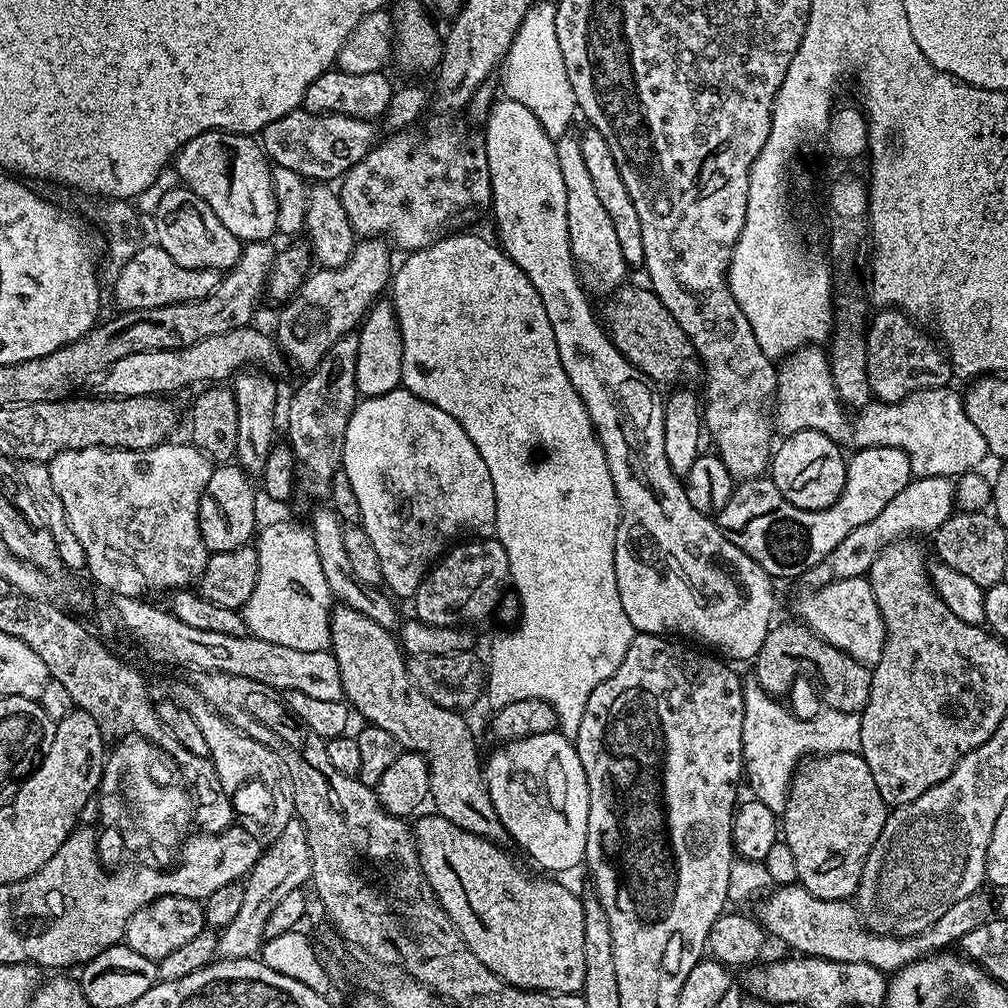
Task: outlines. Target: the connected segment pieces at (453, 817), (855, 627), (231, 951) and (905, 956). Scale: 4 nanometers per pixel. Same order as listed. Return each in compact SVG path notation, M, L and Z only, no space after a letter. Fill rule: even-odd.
M346 604L333 607L330 618L330 651L338 662L338 674L342 674L342 690L344 700L353 709L356 708L365 716L367 723L374 728L387 730L394 734L401 749L410 752L421 752L428 762L430 770L430 804L433 804L435 815L454 822L462 830L470 830L474 834L484 836L497 842L505 839L506 833L498 818L498 810L494 810L494 802L490 802L488 782L484 778L482 756L476 749L476 736L472 728L463 720L461 713L454 708L438 706L410 678L405 653L400 647L399 639L389 629L378 626L366 614L360 614Z
M864 576L836 580L833 584L823 584L808 593L796 604L796 612L802 623L814 634L818 634L830 646L850 654L858 662L875 666L882 658L884 640L888 635L874 598L874 590Z
M299 818L289 820L288 825L280 832L280 837L267 845L266 851L243 881L242 907L238 910L234 922L230 922L219 935L216 947L217 957L225 960L246 960L259 953L266 937L266 922L282 898L290 890L304 888L312 878L312 855L310 842L304 829L304 821Z
M799 883L785 884L769 891L759 901L758 919L767 933L772 935L773 932L786 947L793 948L793 953L834 962L866 962L866 966L874 966L880 972L895 974L924 956L951 949L966 934L970 934L974 926L982 926L993 919L994 900L986 892L981 890L962 898L962 902L954 902L954 906L950 906L938 922L926 926L926 930L917 936L883 936L871 932L855 903L814 898L814 894L800 887Z

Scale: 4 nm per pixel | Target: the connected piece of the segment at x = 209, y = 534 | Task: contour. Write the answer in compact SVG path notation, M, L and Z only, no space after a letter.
M224 462L213 467L210 482L206 482L206 490L198 506L198 526L202 534L202 542L206 542L209 553L238 550L253 539L258 528L256 492L258 496L258 488L253 477L243 472L239 464Z

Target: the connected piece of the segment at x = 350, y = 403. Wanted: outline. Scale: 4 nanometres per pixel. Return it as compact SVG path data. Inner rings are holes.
M349 334L341 338L340 341L328 351L322 358L322 362L317 368L311 369L308 381L297 390L292 396L292 401L288 404L288 440L290 445L290 451L296 459L298 465L298 492L299 495L304 496L322 496L327 497L331 490L331 479L334 478L334 474L341 471L344 462L344 447L346 446L346 426L350 426L350 414L355 410L358 403L358 393L356 390L356 363L358 362L358 335Z

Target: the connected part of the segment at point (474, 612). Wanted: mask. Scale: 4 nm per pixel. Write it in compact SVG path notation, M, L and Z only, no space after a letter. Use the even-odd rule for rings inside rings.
M472 538L467 542L457 543L437 559L424 577L422 586L418 586L414 597L415 619L421 624L439 628L464 626L467 625L464 624L467 620L476 624L479 620L486 619L499 606L504 591L509 591L511 578L510 558L506 558L506 550L499 540Z

